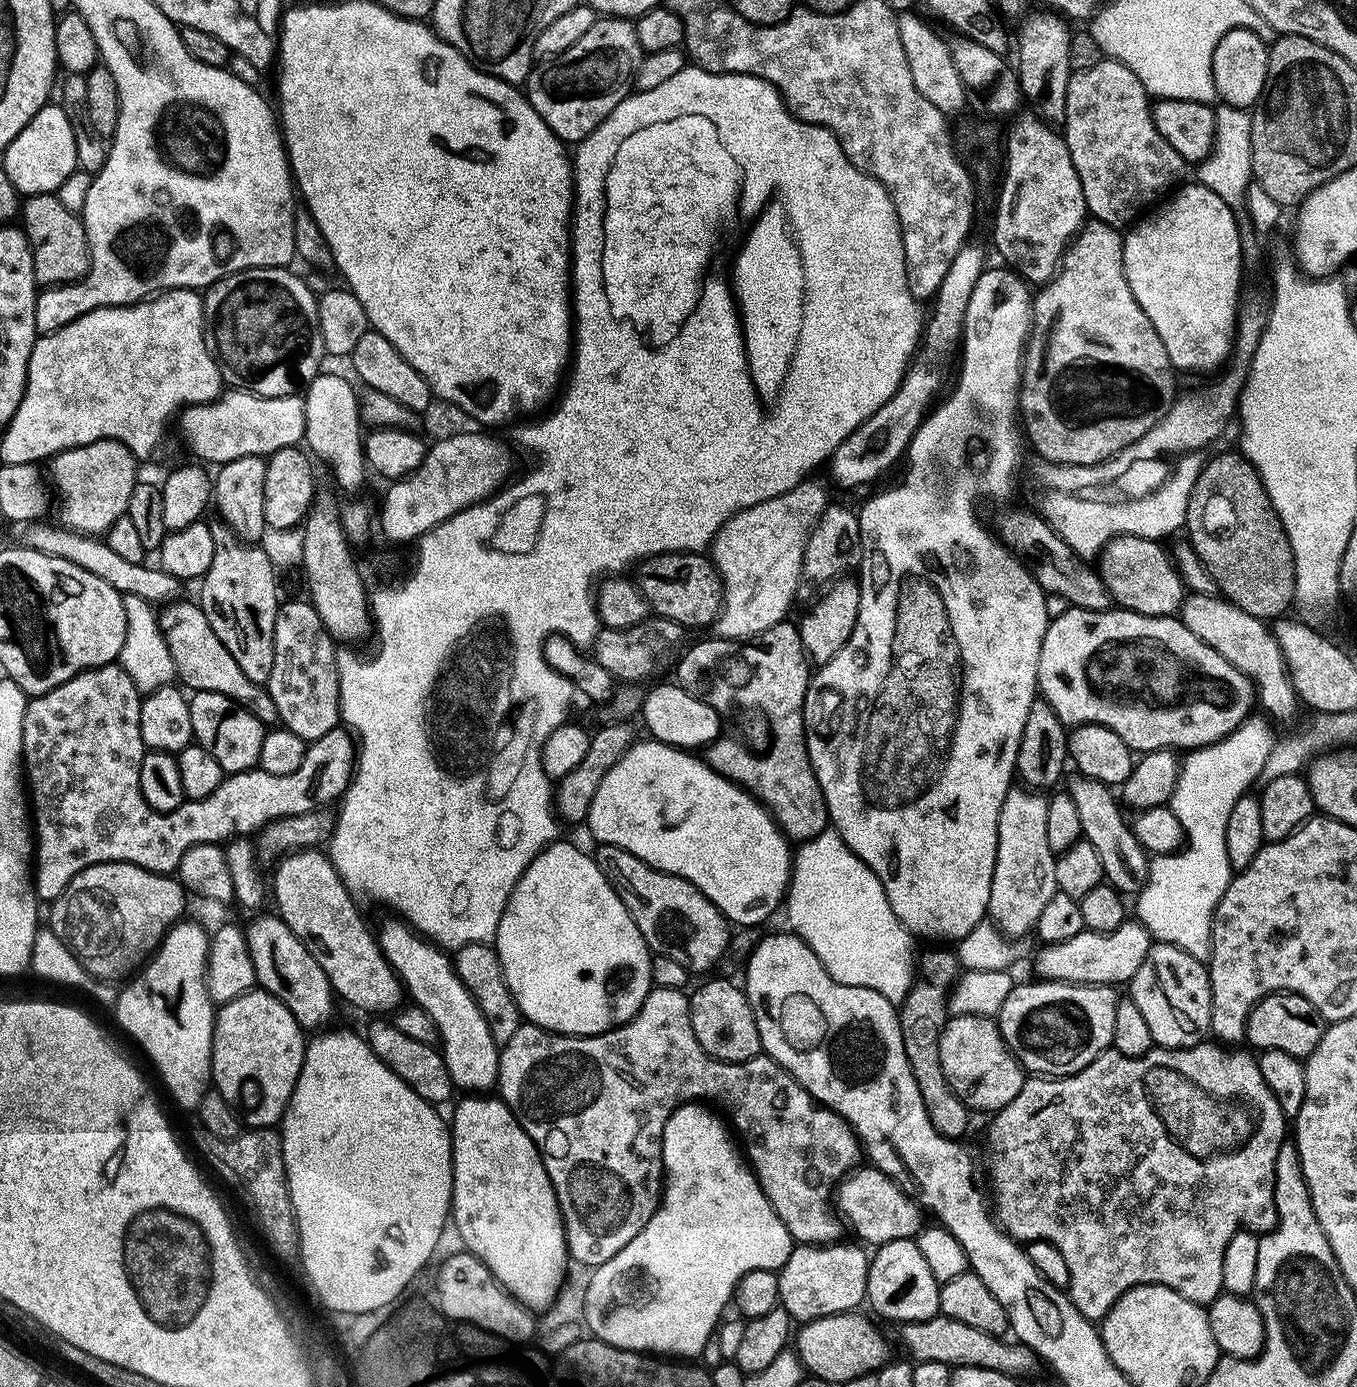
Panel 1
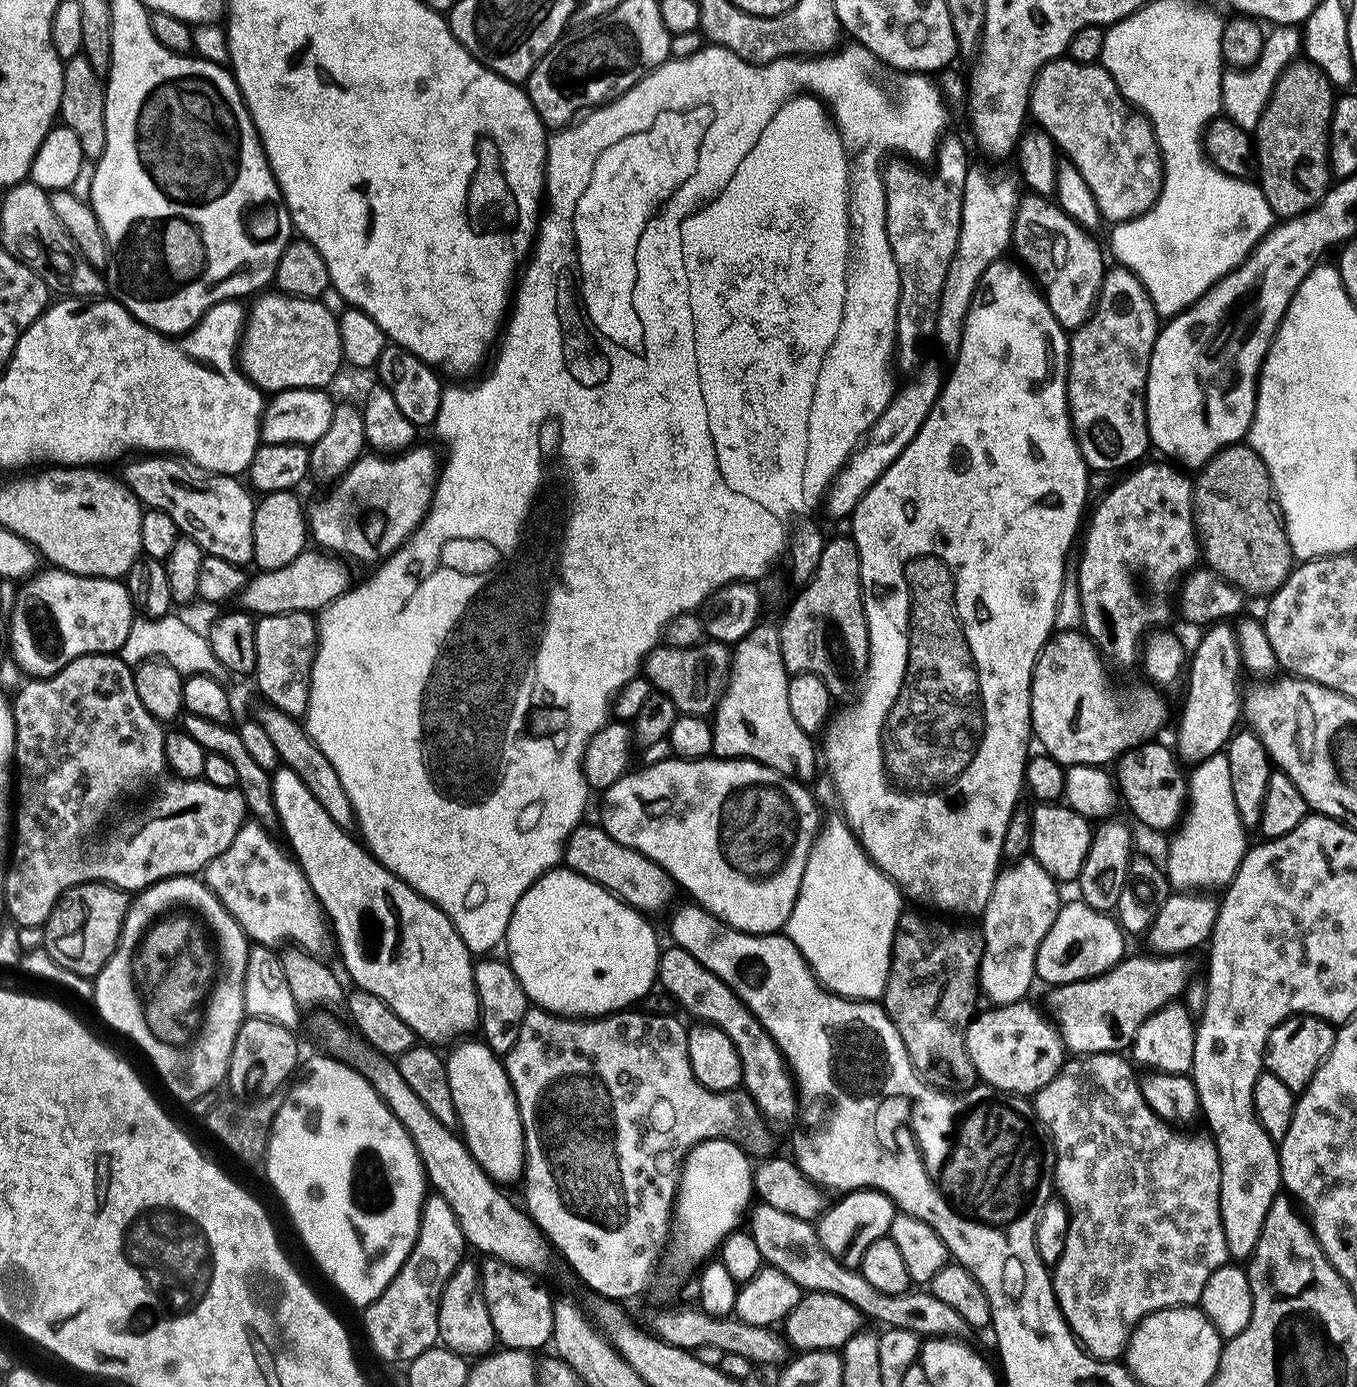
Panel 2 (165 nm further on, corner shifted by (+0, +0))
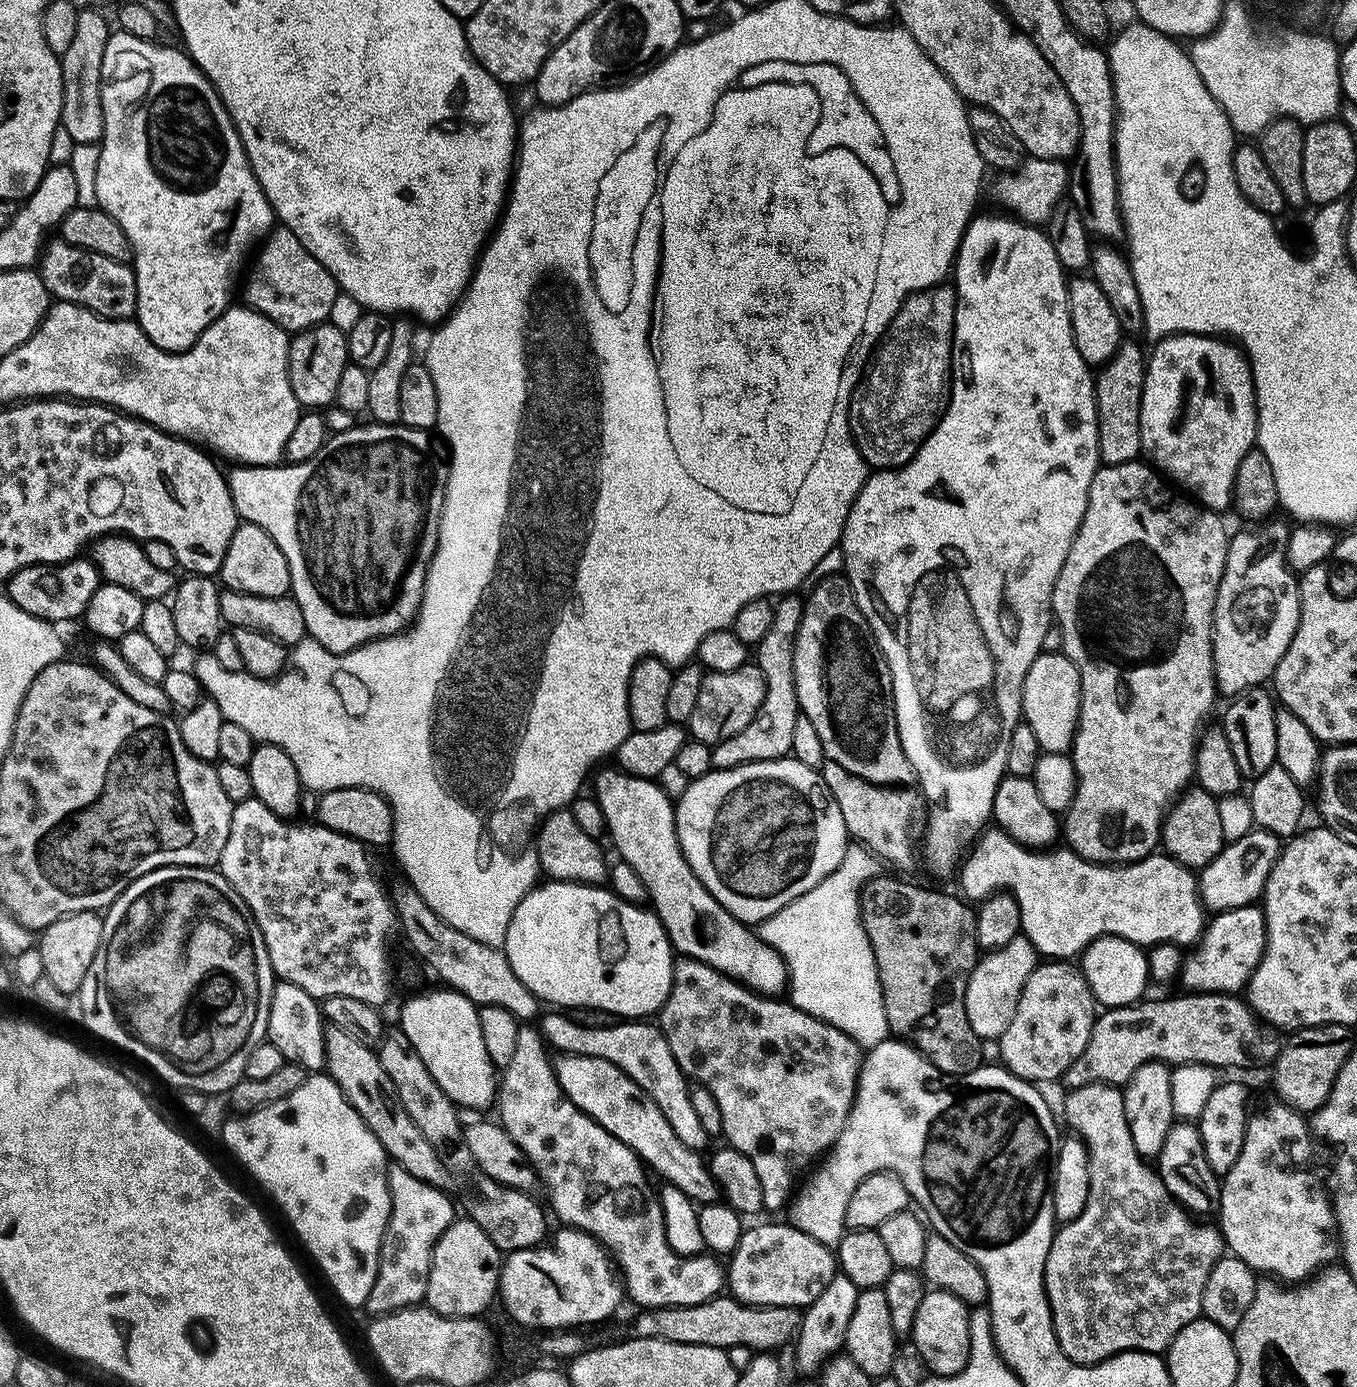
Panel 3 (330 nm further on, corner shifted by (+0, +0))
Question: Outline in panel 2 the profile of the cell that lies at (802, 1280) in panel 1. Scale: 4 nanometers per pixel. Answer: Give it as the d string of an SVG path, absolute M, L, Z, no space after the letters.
M857 1190L837 1200L840 1201L837 1204L835 1201L818 1221L820 1241L835 1260L841 1261L847 1268L856 1270L861 1267L870 1246L880 1239L890 1237L898 1209L885 1192Z

